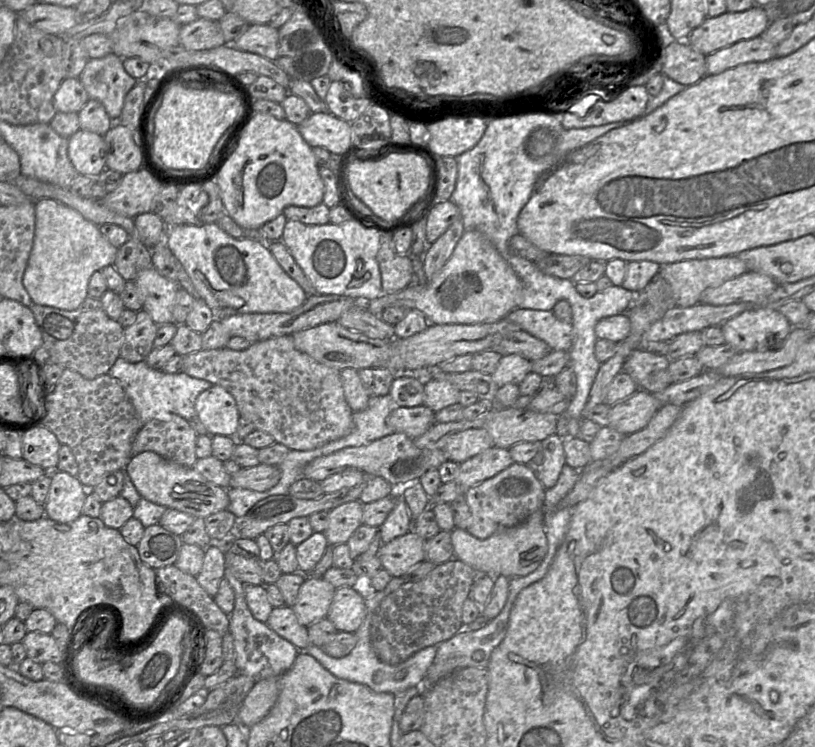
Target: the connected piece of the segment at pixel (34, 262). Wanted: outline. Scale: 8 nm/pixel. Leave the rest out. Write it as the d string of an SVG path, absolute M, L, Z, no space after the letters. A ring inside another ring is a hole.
M47 198L35 201L34 206L34 239L23 274L23 285L35 304L75 310L88 296L91 275L114 265L118 248L101 234L96 224L74 209Z

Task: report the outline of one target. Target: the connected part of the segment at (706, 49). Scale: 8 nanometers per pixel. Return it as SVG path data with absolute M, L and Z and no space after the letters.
M754 5L753 7L745 11L739 11L739 12L726 11L725 13L716 17L706 17L703 23L700 26L696 27L691 32L687 40L676 40L676 41L687 41L692 48L702 53L703 55L707 56L715 51L733 45L734 43L737 43L739 41L749 40L751 38L760 36L768 25L769 20L763 7Z

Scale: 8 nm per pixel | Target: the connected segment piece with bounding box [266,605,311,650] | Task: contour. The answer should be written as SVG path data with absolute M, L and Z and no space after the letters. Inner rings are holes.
M288 605L273 608L266 623L298 650L304 650L311 645L308 628L299 623L292 607Z

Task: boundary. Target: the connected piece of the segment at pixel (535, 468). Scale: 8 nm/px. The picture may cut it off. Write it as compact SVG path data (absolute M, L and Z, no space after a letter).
M557 433L551 434L540 442L540 450L527 463L545 489L553 487L565 462L564 438Z

